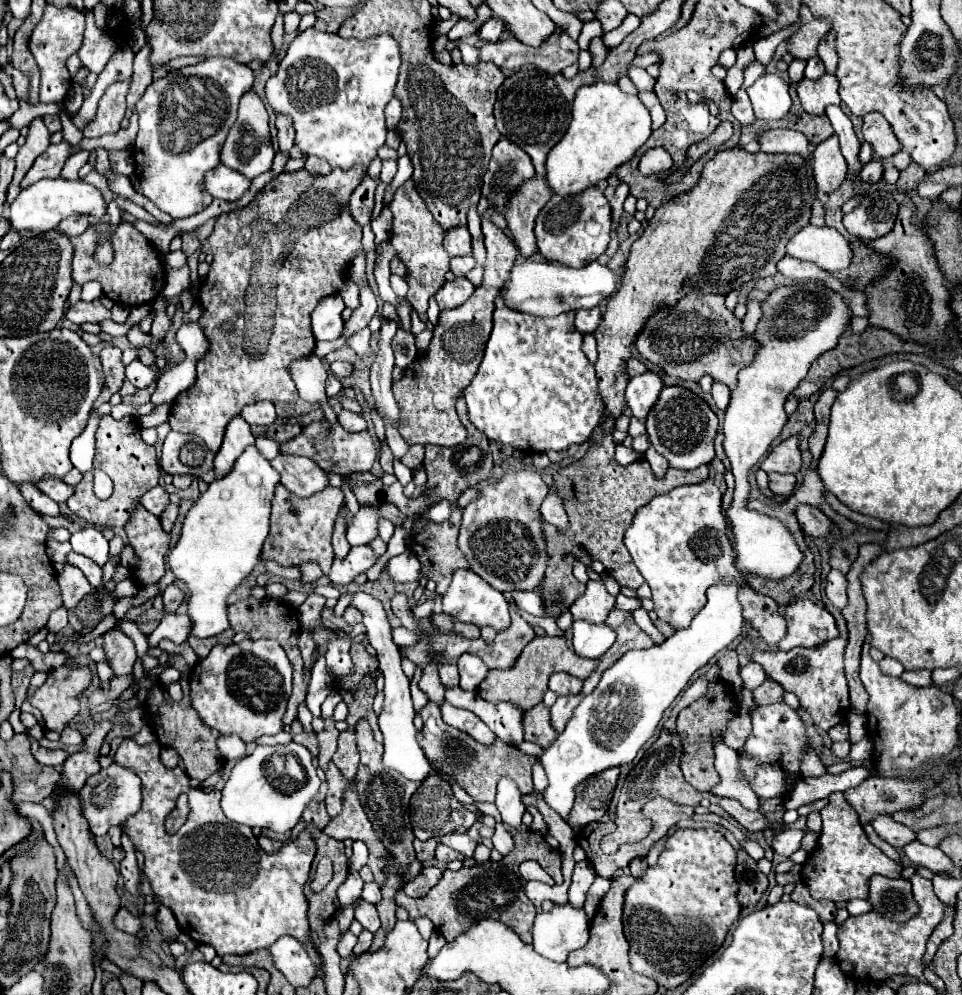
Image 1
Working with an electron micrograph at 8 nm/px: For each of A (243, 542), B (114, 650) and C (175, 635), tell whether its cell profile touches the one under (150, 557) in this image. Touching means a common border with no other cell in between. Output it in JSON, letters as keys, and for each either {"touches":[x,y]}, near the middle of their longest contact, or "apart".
{"A":{"touches":[166,558]},"B":"apart","C":"apart"}

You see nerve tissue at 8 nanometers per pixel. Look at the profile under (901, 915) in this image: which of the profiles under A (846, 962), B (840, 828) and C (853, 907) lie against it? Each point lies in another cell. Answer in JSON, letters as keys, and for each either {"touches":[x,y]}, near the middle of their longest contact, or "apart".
{"A":{"touches":[910,917]},"B":{"touches":[881,875]},"C":{"touches":[869,903]}}

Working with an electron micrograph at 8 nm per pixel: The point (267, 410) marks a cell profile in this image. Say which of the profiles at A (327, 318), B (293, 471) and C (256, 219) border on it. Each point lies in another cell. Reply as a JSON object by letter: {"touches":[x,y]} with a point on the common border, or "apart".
{"A":"apart","B":"apart","C":{"touches":[256,401]}}

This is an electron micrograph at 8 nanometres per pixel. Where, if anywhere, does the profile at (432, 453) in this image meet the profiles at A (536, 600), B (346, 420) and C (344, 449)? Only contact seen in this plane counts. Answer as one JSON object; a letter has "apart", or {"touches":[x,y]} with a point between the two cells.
{"A":"apart","B":"apart","C":"apart"}

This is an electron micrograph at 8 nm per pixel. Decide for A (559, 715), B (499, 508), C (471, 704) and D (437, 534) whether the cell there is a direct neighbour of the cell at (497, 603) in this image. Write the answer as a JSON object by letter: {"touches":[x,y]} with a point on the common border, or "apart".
{"A":"apart","B":{"touches":[487,582]},"C":"apart","D":{"touches":[452,577]}}

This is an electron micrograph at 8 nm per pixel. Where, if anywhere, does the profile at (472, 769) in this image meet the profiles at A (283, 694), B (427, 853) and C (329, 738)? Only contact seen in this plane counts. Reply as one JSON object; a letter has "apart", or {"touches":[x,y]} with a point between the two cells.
{"A":"apart","B":"apart","C":"apart"}

